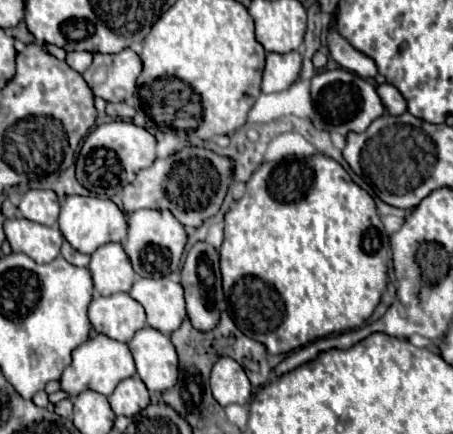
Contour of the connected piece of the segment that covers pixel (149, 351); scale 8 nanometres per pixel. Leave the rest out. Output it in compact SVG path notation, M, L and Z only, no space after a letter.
M146 325L132 337L128 349L134 355L136 371L150 393L164 393L174 387L178 357L170 337Z

